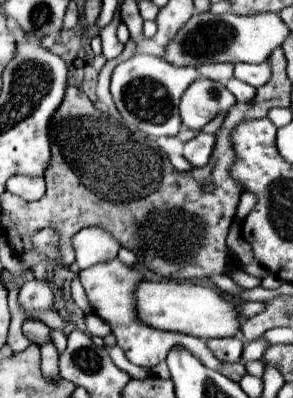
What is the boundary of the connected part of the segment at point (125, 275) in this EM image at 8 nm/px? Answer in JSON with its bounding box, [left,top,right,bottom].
[79,258,247,382]

